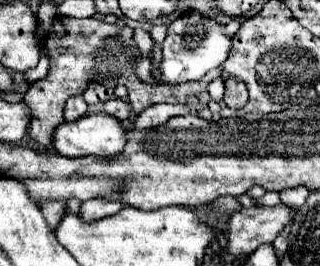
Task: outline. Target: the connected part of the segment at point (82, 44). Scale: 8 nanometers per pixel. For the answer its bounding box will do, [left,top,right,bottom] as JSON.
[25,17,223,147]

